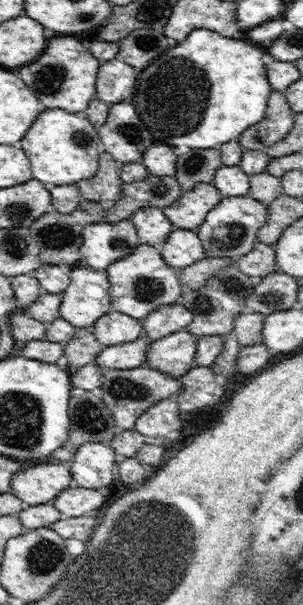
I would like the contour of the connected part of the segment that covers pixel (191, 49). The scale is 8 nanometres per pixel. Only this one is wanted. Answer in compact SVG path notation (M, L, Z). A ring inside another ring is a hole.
M207 28L193 30L186 40L169 47L152 63L138 73L136 112L149 128L151 142L167 144L178 151L193 146L201 149L220 148L253 124L264 118L271 93L266 66L261 58L266 50L262 46L234 40Z

